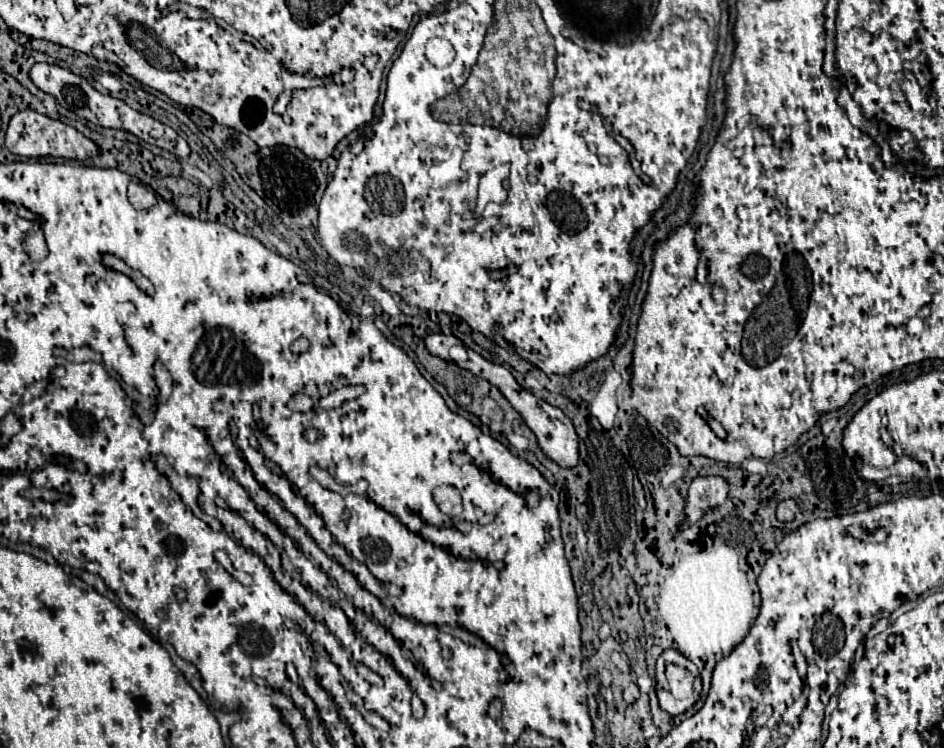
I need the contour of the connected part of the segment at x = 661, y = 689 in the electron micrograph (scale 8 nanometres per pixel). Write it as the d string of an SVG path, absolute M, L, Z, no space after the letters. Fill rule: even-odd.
M664 650L656 662L658 702L660 708L666 710L670 716L686 712L698 700L694 676L688 666L694 664L678 650Z

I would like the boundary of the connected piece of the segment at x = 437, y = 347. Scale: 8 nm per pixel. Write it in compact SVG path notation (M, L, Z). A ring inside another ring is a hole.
M430 334L426 336L426 348L430 350L430 354L442 358L442 360L450 360L448 358L448 350L456 344L460 344L460 340L456 336L446 336L446 334Z

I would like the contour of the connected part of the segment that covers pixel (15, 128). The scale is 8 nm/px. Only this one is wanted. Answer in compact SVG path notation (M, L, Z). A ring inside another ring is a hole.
M22 110L12 116L8 130L6 130L6 148L12 154L24 156L24 158L52 156L52 158L72 158L72 160L80 160L80 162L100 154L98 144L94 144L84 134L80 134L76 128L62 124L60 120L52 120L52 118L38 114L34 110Z

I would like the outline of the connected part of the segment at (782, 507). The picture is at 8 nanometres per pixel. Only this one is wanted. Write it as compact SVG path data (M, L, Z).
M782 500L776 508L776 518L780 522L790 522L790 520L794 520L796 512L798 512L798 506L794 500Z

